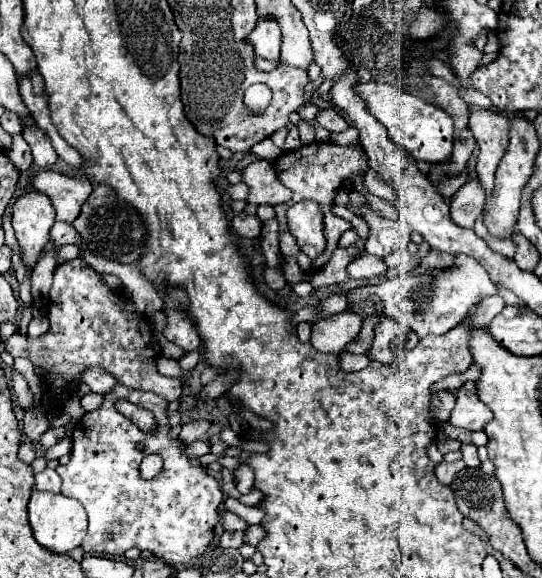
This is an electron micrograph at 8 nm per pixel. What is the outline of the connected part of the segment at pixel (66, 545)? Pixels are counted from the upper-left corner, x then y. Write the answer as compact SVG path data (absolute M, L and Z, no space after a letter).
M36 487L32 491L30 503L28 503L28 519L30 519L36 541L54 553L68 553L74 547L78 547L88 529L88 517L86 517L86 511L82 509L80 501L68 499L60 493L46 493Z

